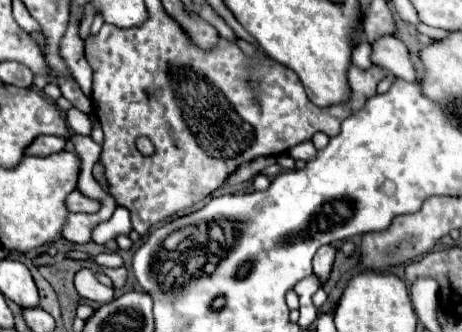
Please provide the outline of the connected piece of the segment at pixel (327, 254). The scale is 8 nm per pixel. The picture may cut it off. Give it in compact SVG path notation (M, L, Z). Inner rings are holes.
M322 246L316 254L314 254L314 274L320 280L320 284L324 286L330 278L332 272L332 264L334 264L334 256L336 256L336 248L334 246Z

